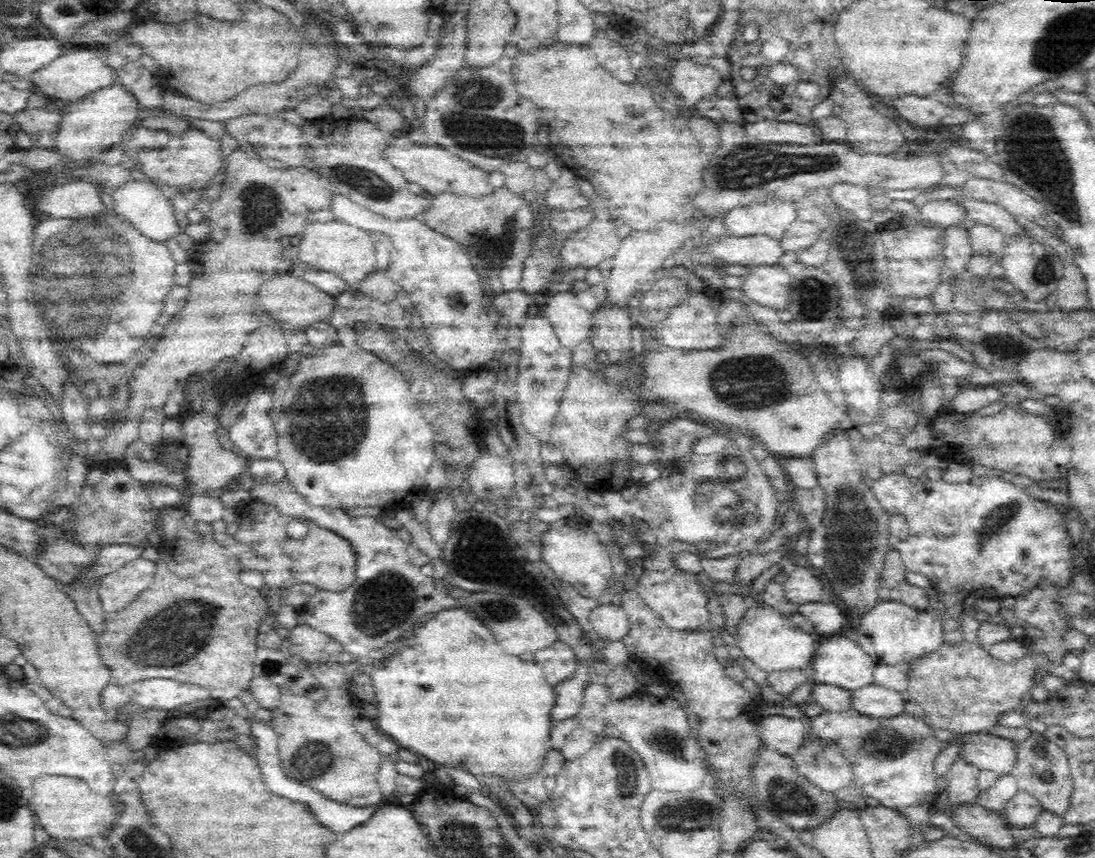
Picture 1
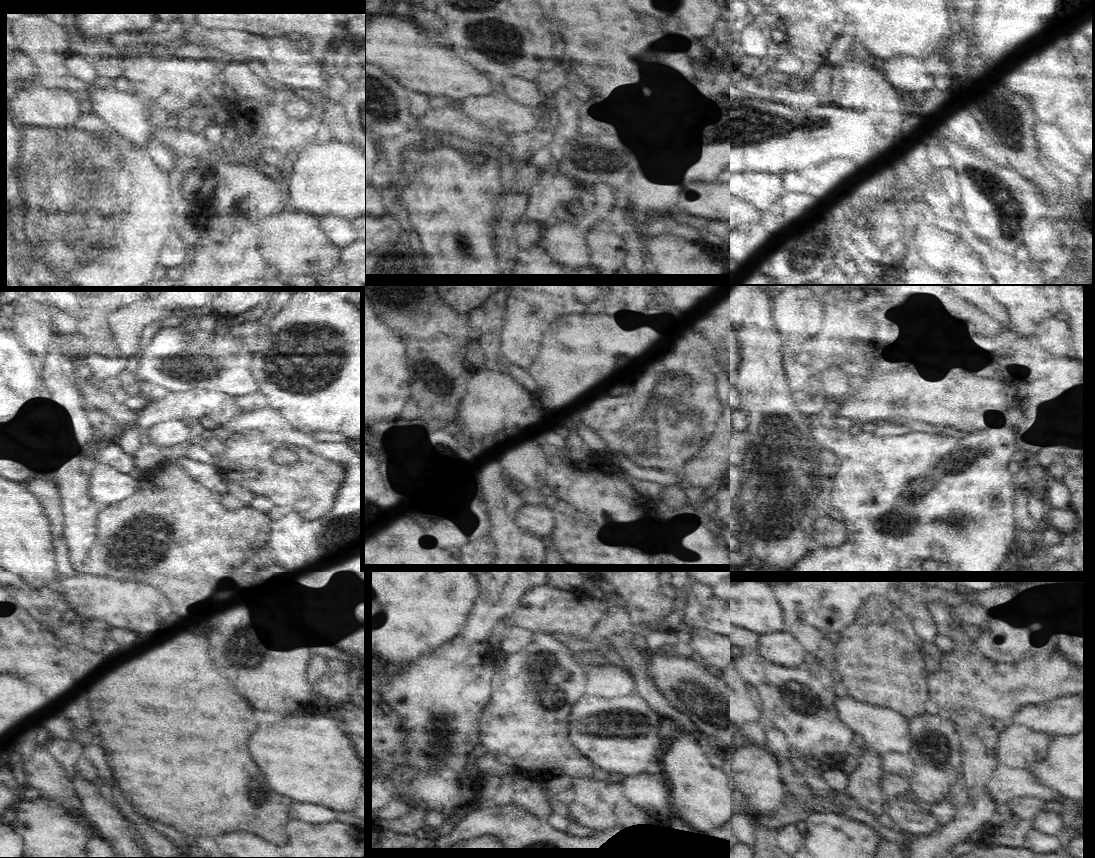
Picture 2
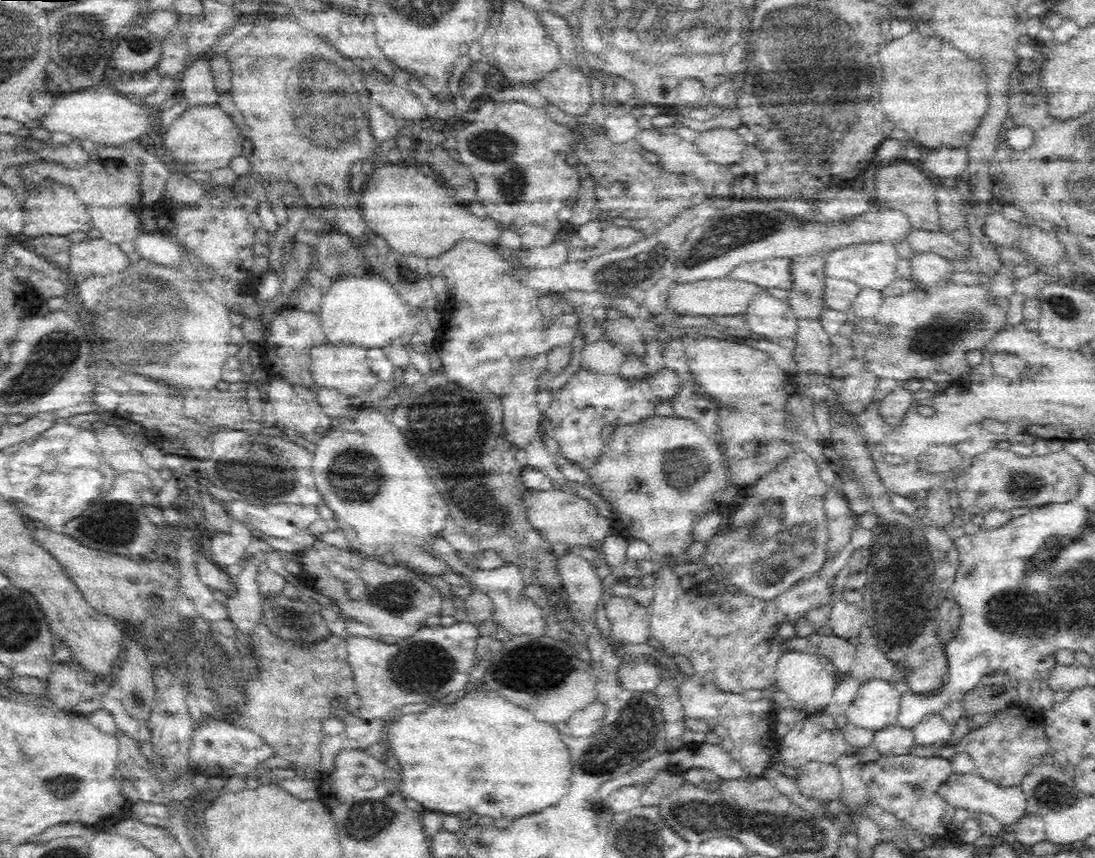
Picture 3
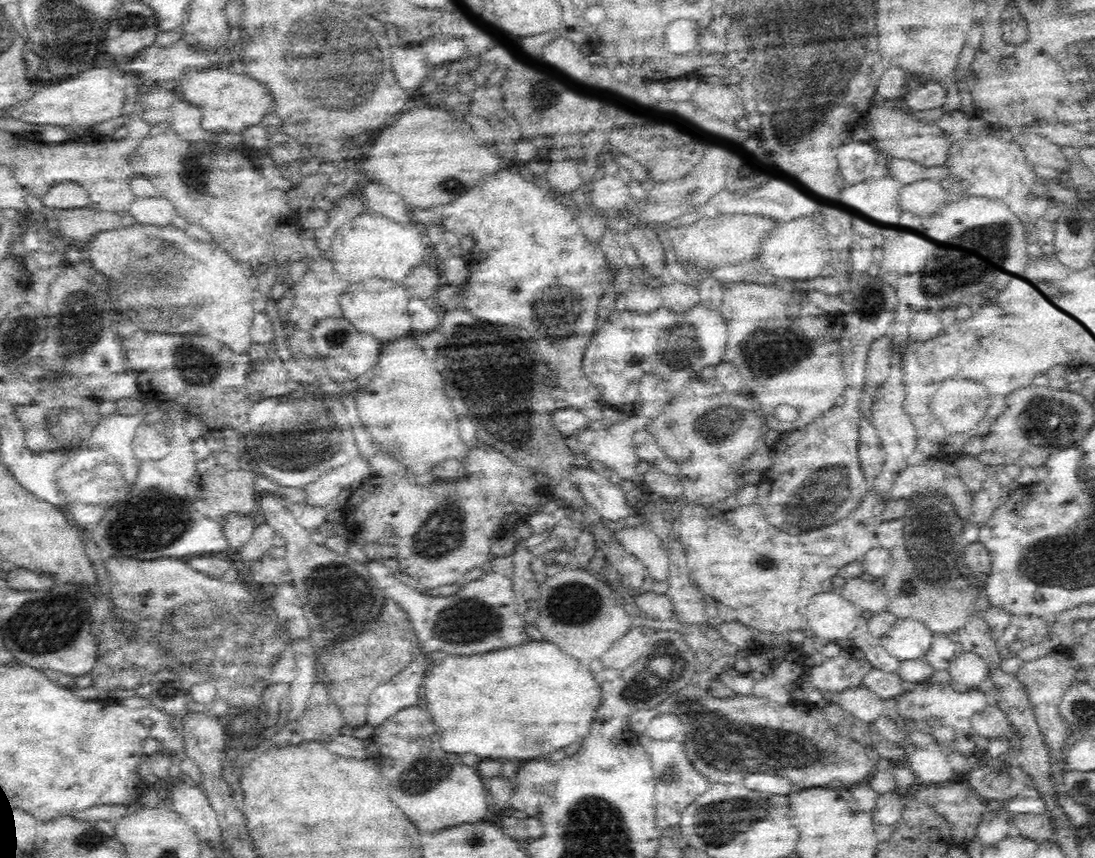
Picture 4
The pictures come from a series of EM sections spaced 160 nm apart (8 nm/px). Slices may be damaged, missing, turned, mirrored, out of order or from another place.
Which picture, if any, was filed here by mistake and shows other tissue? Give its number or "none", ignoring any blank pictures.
none

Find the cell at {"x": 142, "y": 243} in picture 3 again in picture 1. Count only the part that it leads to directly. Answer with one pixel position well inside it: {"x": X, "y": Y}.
{"x": 141, "y": 202}

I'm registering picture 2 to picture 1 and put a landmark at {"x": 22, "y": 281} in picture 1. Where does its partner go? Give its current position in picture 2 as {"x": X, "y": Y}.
{"x": 11, "y": 212}

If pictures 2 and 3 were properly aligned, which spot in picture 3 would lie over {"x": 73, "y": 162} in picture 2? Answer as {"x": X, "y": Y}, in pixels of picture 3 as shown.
{"x": 137, "y": 305}

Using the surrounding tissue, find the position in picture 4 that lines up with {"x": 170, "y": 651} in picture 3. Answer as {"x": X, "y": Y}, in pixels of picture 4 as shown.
{"x": 205, "y": 636}

